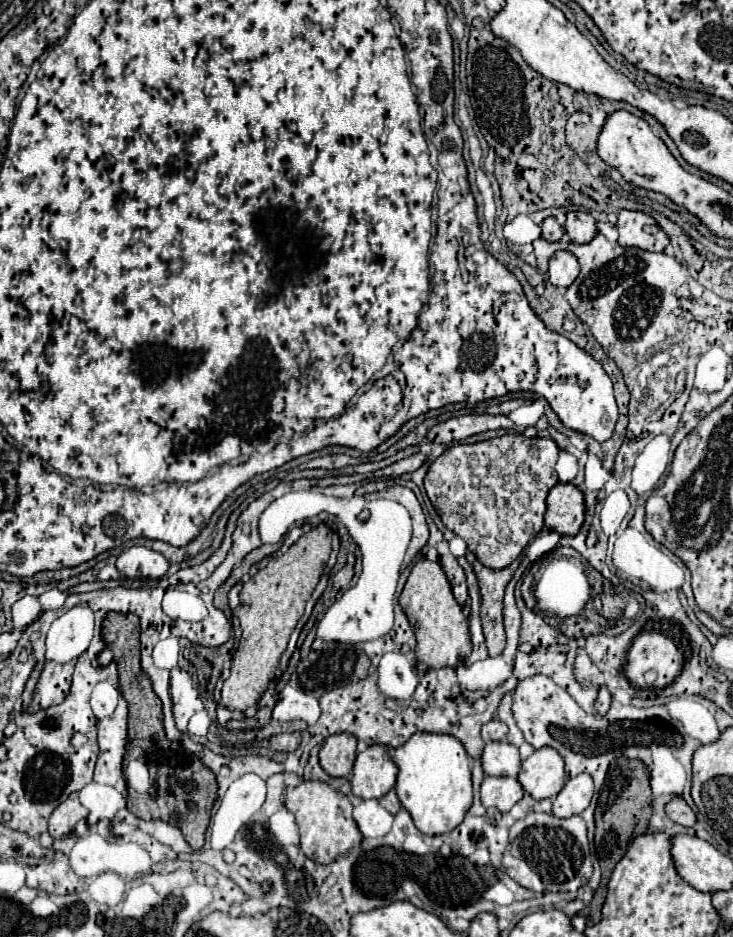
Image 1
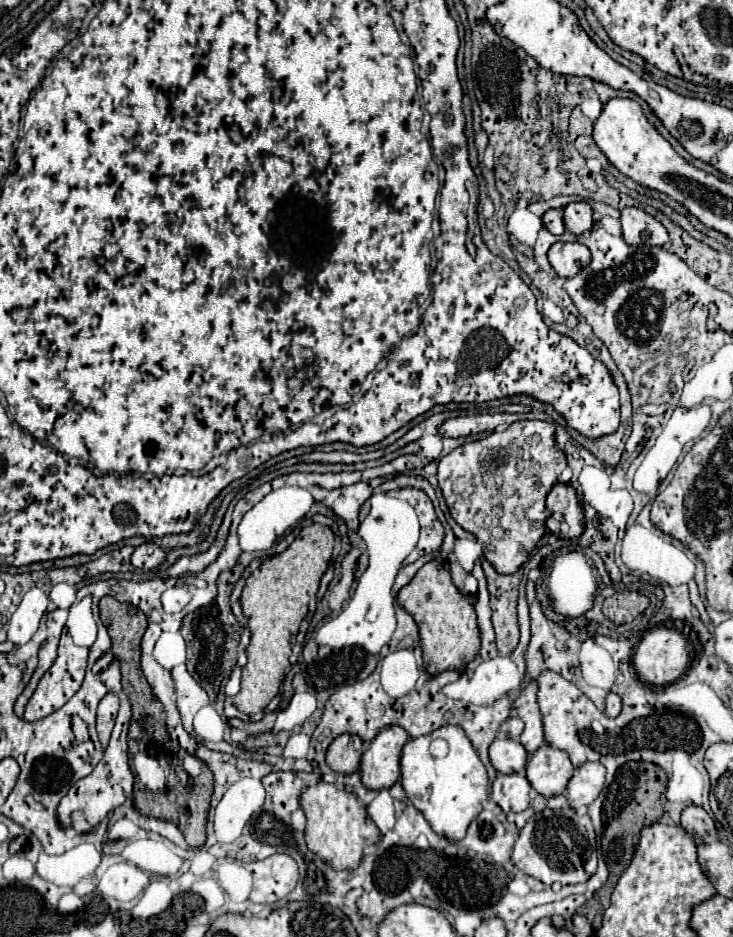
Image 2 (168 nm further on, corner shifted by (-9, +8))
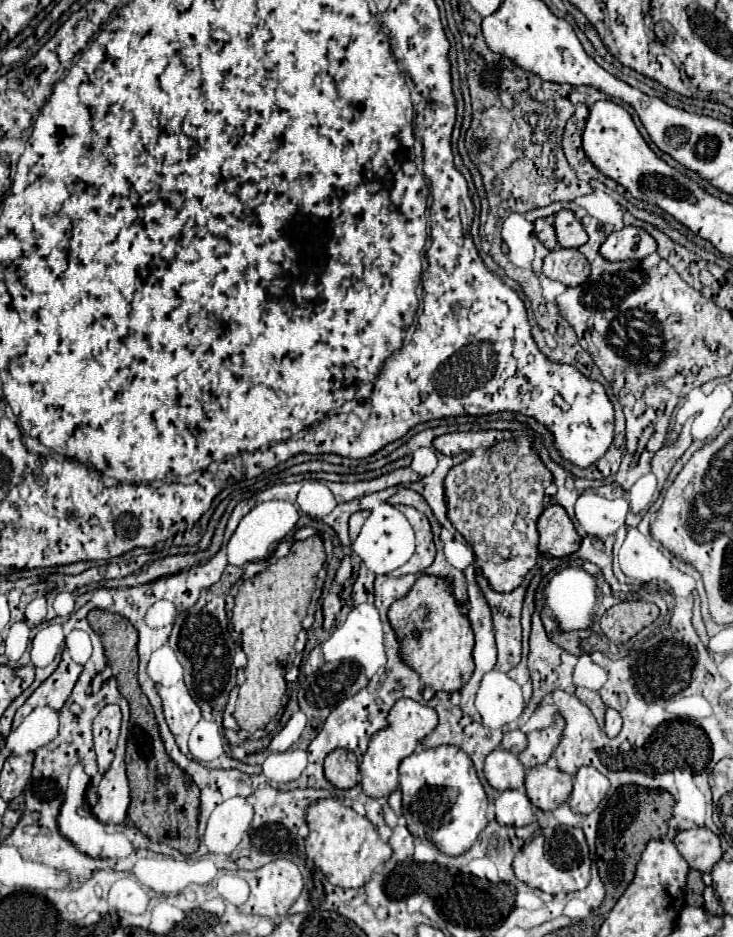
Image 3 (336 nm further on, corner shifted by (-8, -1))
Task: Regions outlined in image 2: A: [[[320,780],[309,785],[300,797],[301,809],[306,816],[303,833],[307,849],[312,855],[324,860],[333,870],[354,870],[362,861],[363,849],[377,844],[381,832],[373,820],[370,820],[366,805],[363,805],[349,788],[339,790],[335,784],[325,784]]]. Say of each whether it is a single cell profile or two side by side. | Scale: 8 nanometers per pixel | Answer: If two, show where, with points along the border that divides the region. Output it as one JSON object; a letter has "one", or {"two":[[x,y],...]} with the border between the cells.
{"A":"one"}

